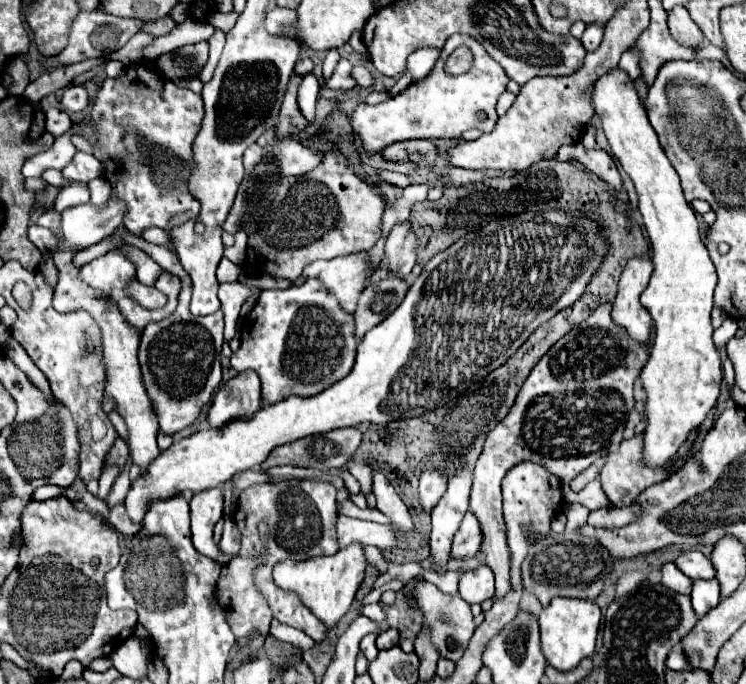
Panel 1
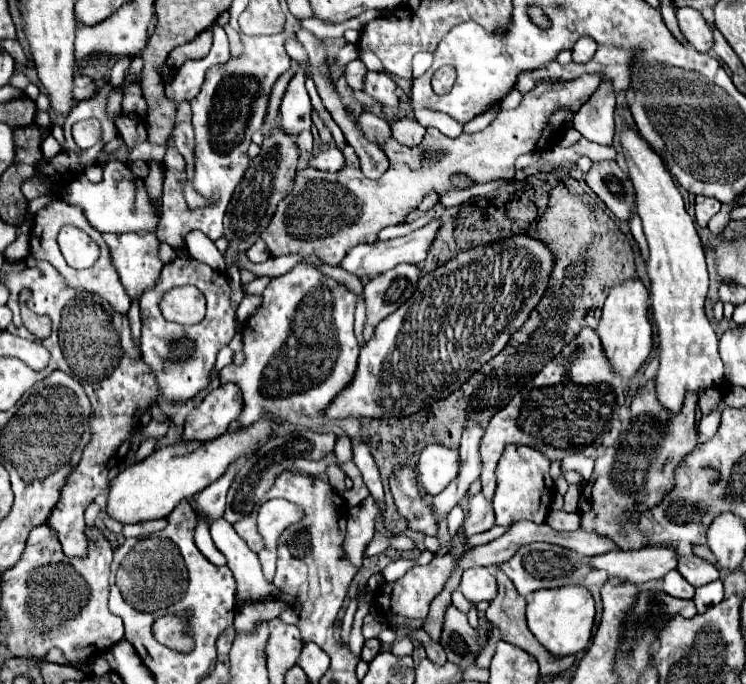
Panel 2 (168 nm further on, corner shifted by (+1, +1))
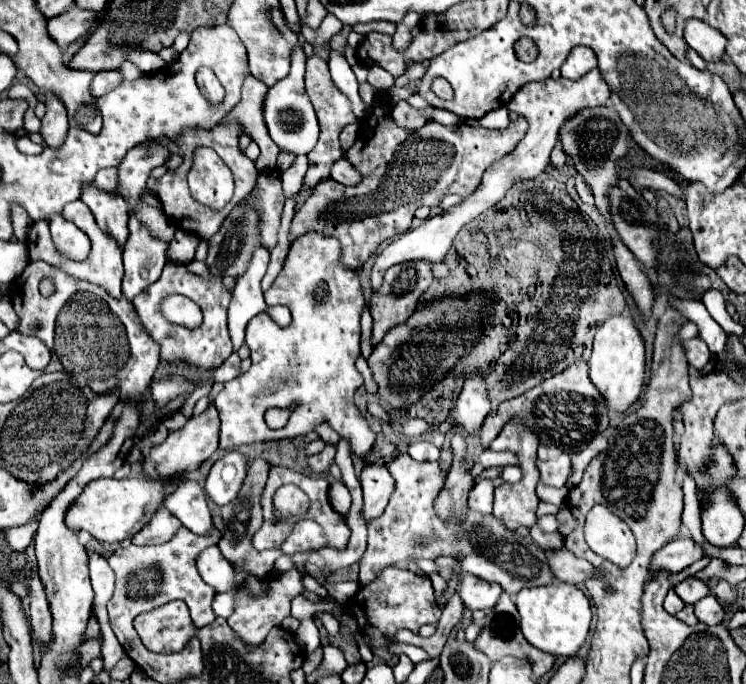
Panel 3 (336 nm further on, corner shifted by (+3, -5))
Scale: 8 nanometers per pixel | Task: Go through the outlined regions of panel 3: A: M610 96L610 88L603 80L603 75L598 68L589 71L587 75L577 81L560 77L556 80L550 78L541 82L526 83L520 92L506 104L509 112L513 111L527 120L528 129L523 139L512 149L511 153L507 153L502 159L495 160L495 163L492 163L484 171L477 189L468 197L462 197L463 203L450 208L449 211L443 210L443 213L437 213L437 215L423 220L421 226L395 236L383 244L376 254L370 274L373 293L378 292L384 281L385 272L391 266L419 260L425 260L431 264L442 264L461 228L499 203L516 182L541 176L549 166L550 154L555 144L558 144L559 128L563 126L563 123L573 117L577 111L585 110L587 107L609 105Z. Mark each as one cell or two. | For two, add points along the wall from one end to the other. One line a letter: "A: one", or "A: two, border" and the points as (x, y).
A: one

